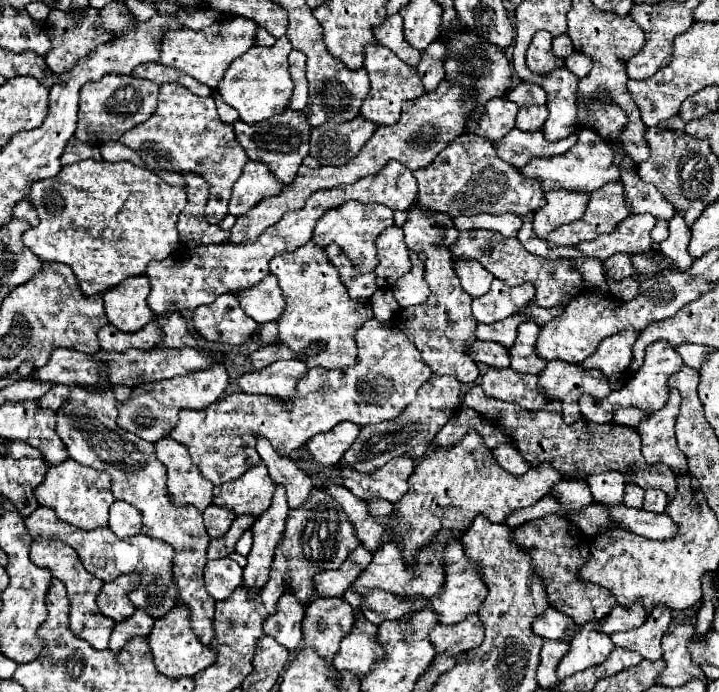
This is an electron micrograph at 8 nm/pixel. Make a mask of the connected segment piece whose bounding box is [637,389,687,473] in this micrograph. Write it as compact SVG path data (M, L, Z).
M671 389L667 405L647 415L637 425L637 433L641 435L641 441L643 441L645 461L651 465L665 463L675 473L687 471L687 459L683 457L675 439L675 417L679 413L679 403L681 403L679 391Z

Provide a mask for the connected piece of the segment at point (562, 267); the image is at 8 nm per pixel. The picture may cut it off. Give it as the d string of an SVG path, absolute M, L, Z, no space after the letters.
M461 231L457 241L449 245L449 251L455 261L465 259L465 261L479 261L495 279L501 279L505 285L521 285L521 283L531 283L537 291L535 303L541 307L555 307L557 303L567 303L571 301L579 291L583 291L583 281L581 275L573 269L569 259L545 259L529 253L519 239L509 239L503 237L501 233L495 231Z

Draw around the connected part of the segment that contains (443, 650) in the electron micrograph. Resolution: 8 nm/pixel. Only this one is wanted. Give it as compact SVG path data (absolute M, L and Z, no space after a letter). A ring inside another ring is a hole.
M473 613L455 625L433 625L429 631L429 641L433 643L437 655L451 657L481 645L483 623L479 621L479 615Z

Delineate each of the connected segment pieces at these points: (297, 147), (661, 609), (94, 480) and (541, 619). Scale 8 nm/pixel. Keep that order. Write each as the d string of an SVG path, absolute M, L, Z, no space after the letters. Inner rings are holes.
M287 109L263 123L257 125L247 125L243 121L237 121L233 125L237 141L243 145L247 151L249 159L253 161L263 161L269 165L269 169L275 173L275 177L283 183L293 181L297 175L297 169L301 167L303 159L309 155L309 135L311 135L311 125L307 123L307 115L303 111L293 111Z
M657 605L641 627L613 633L613 643L615 647L637 651L649 661L657 661L663 655L661 637L669 629L669 623L671 623L671 609L667 609L667 605Z
M67 457L67 461L63 461L63 465L55 465L47 471L43 485L39 485L35 489L35 497L37 497L39 505L51 507L59 515L61 521L67 521L81 529L105 527L107 509L115 501L115 497L111 493L111 477L107 477L107 473L103 473L103 471L79 465L77 461L71 461L71 457Z
M547 609L547 611L543 611L535 621L533 621L533 625L531 625L531 629L533 629L533 633L535 635L539 635L539 637L543 637L543 639L561 639L563 637L563 633L565 633L565 629L567 627L571 627L571 617L567 617L567 615L563 615L563 613L559 613L557 609Z

